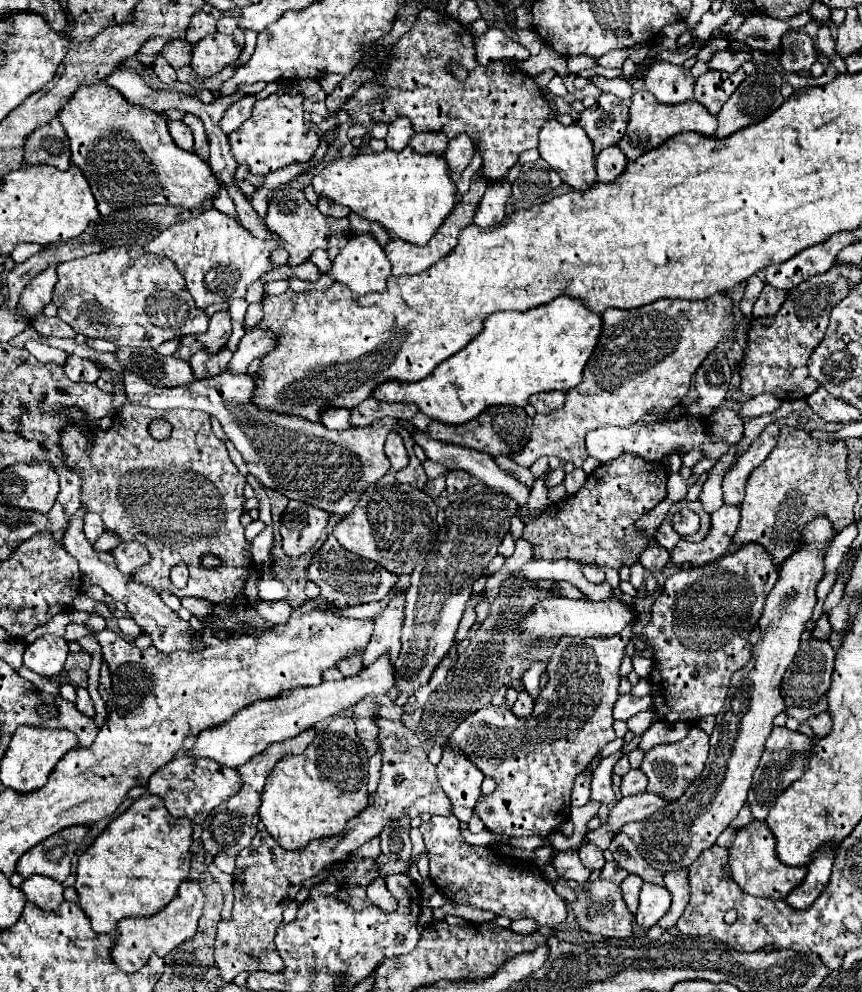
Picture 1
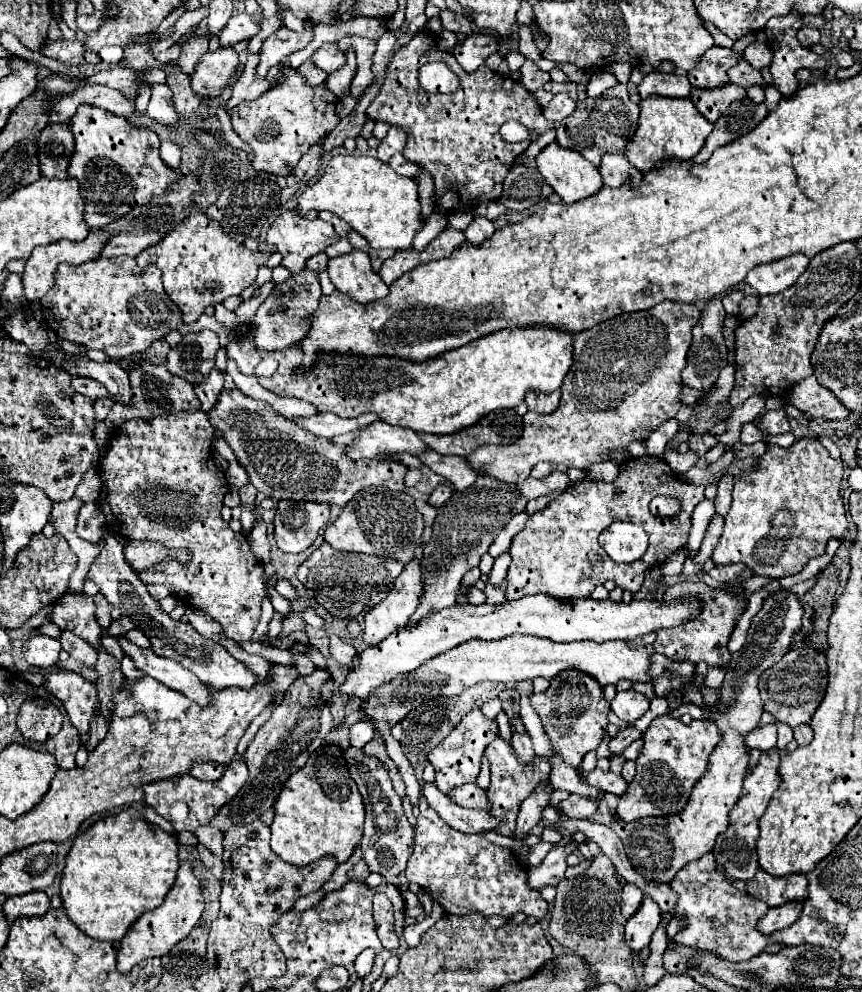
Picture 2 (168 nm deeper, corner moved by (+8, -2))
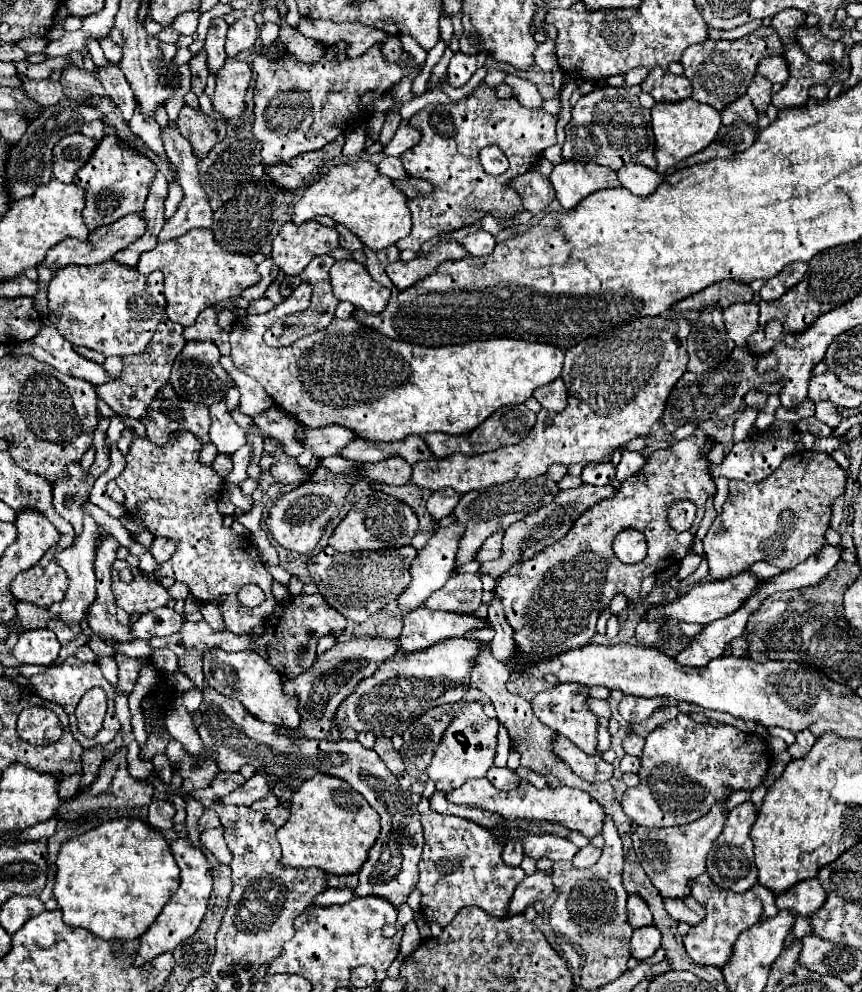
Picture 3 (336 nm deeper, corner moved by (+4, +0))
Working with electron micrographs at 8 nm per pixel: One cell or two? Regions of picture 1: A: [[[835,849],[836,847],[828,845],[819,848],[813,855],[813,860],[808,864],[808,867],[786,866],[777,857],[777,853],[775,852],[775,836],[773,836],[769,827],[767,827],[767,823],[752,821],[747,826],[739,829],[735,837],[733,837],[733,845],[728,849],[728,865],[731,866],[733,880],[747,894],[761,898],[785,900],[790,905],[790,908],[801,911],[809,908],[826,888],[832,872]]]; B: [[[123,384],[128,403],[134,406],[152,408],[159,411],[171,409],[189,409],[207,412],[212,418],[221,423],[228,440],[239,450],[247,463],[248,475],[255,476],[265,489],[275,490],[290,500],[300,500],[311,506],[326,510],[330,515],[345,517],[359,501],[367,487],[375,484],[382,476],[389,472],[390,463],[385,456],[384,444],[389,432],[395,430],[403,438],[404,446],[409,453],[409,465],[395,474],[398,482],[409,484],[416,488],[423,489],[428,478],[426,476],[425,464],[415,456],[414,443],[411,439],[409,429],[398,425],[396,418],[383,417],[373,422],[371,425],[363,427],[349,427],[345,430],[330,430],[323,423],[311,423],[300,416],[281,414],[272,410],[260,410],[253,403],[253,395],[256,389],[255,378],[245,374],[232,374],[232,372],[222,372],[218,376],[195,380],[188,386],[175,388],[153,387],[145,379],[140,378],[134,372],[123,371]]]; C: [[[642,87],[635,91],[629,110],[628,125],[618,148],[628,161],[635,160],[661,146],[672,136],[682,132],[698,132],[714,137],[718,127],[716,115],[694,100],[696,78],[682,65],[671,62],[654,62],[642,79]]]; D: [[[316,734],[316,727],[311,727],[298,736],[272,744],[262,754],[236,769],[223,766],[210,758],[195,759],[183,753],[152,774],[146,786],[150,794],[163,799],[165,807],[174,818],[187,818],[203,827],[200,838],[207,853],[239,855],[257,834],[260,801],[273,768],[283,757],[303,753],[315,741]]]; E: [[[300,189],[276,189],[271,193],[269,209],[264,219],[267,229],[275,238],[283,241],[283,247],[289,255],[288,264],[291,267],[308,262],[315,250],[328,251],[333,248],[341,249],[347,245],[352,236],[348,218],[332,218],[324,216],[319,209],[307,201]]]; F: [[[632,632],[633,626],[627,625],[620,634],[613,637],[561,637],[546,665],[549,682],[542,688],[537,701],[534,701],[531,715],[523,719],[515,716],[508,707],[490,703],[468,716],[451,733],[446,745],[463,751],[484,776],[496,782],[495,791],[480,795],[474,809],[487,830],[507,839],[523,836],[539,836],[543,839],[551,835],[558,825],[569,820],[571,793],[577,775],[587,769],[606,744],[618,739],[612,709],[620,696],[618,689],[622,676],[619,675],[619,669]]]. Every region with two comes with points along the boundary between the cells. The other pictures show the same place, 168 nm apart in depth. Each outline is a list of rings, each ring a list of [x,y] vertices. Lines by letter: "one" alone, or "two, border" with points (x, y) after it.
A: two, border (808, 867), (802, 881), (786, 899)
B: one
C: two, border (641, 87), (646, 88), (663, 103), (678, 103), (687, 99), (693, 99)
D: two, border (236, 768), (243, 781), (241, 786), (219, 803), (202, 825)
E: one
F: one

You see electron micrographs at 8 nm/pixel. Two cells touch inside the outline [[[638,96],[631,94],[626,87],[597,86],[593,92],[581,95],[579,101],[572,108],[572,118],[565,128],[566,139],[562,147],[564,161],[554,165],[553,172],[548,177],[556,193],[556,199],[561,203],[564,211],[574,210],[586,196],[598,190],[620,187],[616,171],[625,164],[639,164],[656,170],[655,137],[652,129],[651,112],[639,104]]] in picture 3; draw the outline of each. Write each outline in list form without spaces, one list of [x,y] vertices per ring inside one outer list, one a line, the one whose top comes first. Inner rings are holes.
[[[597,86],[593,92],[581,95],[565,128],[566,139],[562,144],[564,161],[595,163],[614,171],[625,164],[639,164],[656,170],[651,112],[639,103],[638,96],[627,91],[625,86]]]
[[[574,160],[554,165],[548,178],[564,211],[574,210],[581,200],[598,190],[620,187],[616,171],[611,168]]]

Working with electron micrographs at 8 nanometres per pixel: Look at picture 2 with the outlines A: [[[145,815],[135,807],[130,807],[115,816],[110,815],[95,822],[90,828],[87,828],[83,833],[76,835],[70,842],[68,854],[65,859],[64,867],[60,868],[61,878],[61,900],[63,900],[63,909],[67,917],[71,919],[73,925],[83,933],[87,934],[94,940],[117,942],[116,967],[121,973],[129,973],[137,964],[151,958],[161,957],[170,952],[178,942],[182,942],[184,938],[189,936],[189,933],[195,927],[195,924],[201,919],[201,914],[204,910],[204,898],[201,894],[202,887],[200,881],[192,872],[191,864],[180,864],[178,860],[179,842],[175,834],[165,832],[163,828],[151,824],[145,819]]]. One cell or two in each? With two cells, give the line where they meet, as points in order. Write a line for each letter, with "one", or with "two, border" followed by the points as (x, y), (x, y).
A: two, border (180, 864), (164, 900), (133, 921), (118, 943)

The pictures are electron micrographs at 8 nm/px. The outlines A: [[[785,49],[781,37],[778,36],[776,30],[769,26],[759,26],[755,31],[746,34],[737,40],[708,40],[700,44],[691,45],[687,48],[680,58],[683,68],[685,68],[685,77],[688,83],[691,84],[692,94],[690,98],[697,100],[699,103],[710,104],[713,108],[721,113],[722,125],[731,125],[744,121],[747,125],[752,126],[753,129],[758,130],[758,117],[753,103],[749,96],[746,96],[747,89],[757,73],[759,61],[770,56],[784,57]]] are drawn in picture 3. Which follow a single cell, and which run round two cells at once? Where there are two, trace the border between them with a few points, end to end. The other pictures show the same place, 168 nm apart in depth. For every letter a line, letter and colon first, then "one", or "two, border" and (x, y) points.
A: two, border (745, 95), (741, 95), (719, 112)

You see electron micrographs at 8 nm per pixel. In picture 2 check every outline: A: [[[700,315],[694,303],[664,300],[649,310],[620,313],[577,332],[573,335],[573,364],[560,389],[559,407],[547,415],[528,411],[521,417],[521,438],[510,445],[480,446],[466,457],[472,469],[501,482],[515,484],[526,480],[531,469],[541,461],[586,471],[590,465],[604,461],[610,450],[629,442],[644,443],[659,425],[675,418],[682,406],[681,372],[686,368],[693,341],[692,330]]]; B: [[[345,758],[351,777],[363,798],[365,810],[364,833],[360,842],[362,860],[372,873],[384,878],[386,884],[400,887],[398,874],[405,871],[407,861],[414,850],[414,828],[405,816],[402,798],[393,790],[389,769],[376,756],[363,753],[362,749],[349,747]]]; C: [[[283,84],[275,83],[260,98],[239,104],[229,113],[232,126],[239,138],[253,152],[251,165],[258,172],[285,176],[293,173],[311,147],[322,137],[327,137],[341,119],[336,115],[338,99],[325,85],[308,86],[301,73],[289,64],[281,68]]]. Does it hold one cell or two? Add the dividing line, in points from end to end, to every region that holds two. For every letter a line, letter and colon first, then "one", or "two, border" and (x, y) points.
A: one
B: one
C: one

